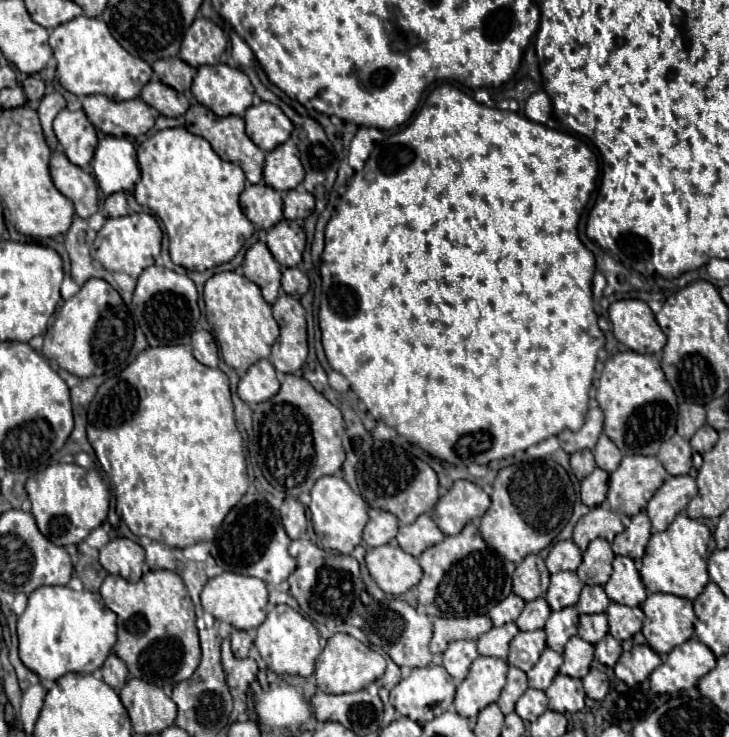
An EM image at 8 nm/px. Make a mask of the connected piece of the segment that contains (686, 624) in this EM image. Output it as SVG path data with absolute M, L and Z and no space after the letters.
M648 594L646 602L642 604L642 612L644 612L644 638L650 644L652 650L656 650L662 658L678 644L690 640L694 636L694 622L696 622L696 614L692 608L692 602L674 594Z

